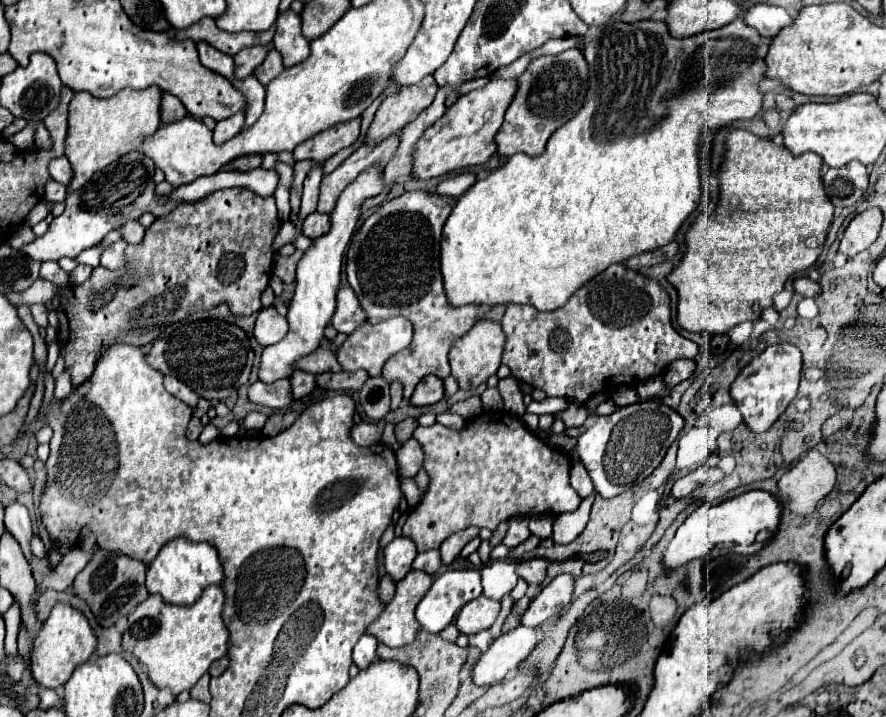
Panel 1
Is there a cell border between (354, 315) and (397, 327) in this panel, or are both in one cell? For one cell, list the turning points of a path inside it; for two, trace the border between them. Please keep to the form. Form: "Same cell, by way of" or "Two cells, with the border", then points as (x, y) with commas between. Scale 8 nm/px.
Two cells, with the border (348, 335), (352, 334), (352, 332), (354, 332), (354, 330), (356, 330), (358, 326), (361, 326), (362, 324), (366, 323)

